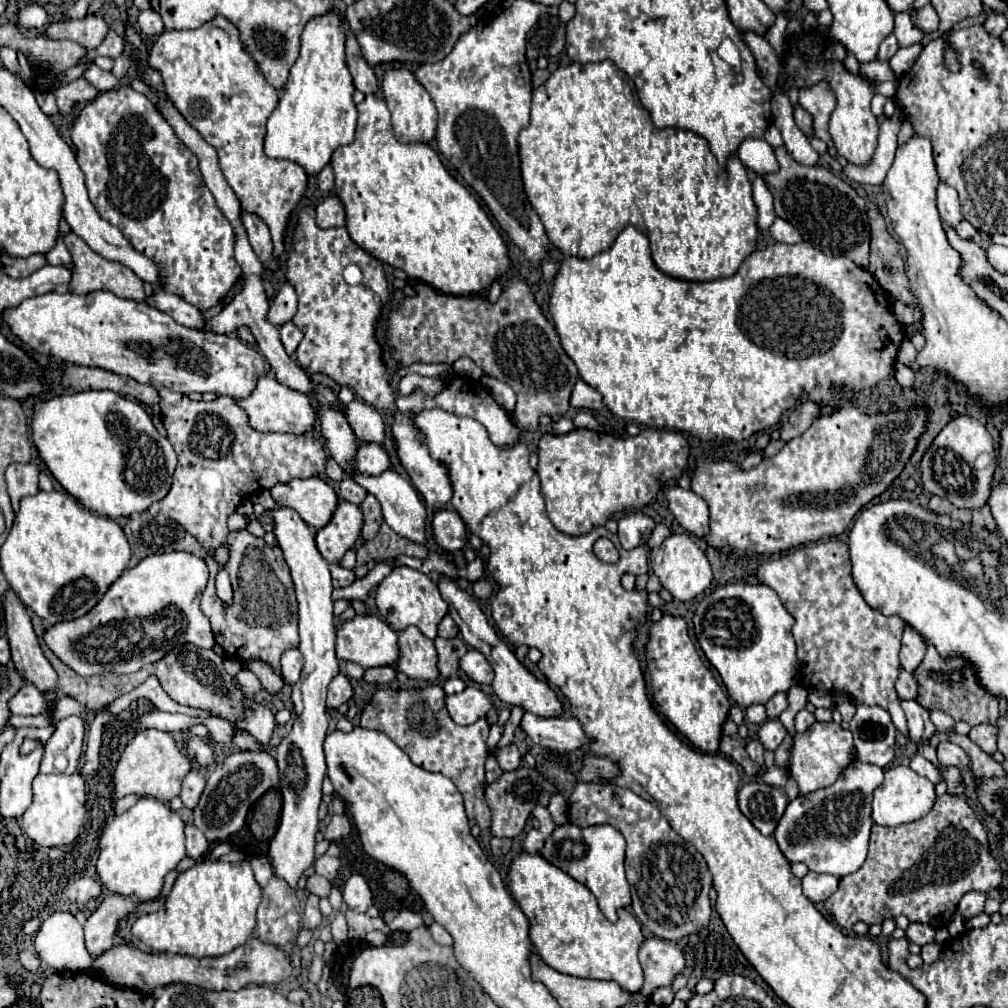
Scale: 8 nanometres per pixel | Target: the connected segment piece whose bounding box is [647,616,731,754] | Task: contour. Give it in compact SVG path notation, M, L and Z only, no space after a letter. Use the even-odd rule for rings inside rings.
M663 616L653 624L647 642L647 668L659 710L697 750L715 754L721 740L721 726L729 716L731 702L713 678L711 670L701 662L681 616Z

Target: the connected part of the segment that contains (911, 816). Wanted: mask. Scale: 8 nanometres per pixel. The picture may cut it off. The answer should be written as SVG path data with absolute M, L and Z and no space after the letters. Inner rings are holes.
M893 766L885 770L885 780L883 784L873 792L873 802L871 802L871 820L873 824L879 826L899 826L907 822L915 822L921 816L925 816L935 802L935 788L933 782L927 778L919 776L907 766Z

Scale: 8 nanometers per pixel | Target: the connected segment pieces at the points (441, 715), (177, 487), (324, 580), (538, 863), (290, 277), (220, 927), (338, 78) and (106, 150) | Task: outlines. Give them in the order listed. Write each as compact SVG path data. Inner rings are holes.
M441 686L427 688L411 688L411 690L377 690L369 704L365 704L361 712L361 726L387 734L413 764L439 772L453 780L465 800L465 812L471 820L479 824L479 828L489 828L491 810L485 804L485 758L487 758L487 720L481 718L471 726L459 726L451 720L445 708L445 694Z
M161 388L159 398L167 438L179 456L171 490L159 502L161 512L179 522L207 550L225 542L229 532L225 524L227 516L251 492L273 488L277 482L289 482L293 478L319 476L327 468L327 454L317 438L309 434L261 434L247 424L245 412L231 396L219 396L213 402L193 402L179 392Z
M275 506L271 510L271 520L273 520L273 534L277 538L277 544L283 552L283 558L291 570L291 578L293 578L293 586L295 586L295 594L297 594L297 602L299 602L299 636L301 636L301 644L299 650L303 654L303 670L301 670L301 678L297 682L297 686L293 686L293 712L295 712L295 720L293 720L293 728L291 734L287 738L281 740L281 744L277 746L277 764L279 764L279 776L281 776L281 794L283 794L283 812L281 812L281 824L277 834L273 836L271 844L269 844L269 856L271 856L271 864L275 868L275 874L283 880L287 880L289 886L297 886L297 880L303 876L303 872L313 864L313 856L315 856L315 834L317 834L317 810L319 810L319 802L321 802L321 784L327 772L327 764L325 764L325 754L323 754L323 740L327 736L327 712L325 712L325 694L327 694L327 686L333 680L333 676L339 674L339 660L336 657L336 625L333 622L333 600L331 600L331 592L333 592L333 584L331 584L331 574L327 568L327 562L323 560L323 556L319 554L317 546L315 546L315 530L301 520L301 516L287 506Z
M521 852L511 864L507 886L527 916L531 942L547 966L569 976L613 980L631 994L641 990L643 970L637 954L643 944L643 930L629 910L621 908L617 912L619 920L611 924L587 886L549 864L539 854L531 856Z
M305 208L299 214L285 276L299 296L299 310L293 322L305 334L297 348L297 364L307 374L327 374L339 386L349 386L373 408L393 412L397 392L391 388L391 374L381 360L381 348L373 336L379 306L389 296L381 262L359 248L349 238L347 228L317 228L315 210ZM349 264L357 264L363 272L363 280L357 286L349 286L343 280L343 270Z
M247 860L237 864L201 862L185 870L173 884L163 908L137 916L131 932L153 952L171 952L181 956L221 956L245 944L255 930L261 888Z
M335 12L315 18L307 24L301 34L299 60L291 68L283 96L267 122L265 154L275 160L291 160L299 164L307 176L317 176L329 164L335 148L355 140L355 86L345 66L343 42L345 32Z
M123 84L115 90L101 92L81 110L71 128L71 142L79 168L85 174L91 204L97 208L101 218L115 224L123 236L133 242L135 250L161 266L165 290L183 296L183 300L195 304L199 310L209 310L219 304L241 276L233 256L235 234L227 218L217 208L213 194L203 184L197 170L197 160L175 136L161 112L143 94ZM161 176L165 180L165 200L161 200Z

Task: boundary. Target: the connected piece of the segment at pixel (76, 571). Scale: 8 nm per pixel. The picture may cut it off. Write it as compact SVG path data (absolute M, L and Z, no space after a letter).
M37 492L21 500L21 510L1 546L1 568L13 592L47 624L87 614L121 576L131 558L123 528L93 514L67 492Z

